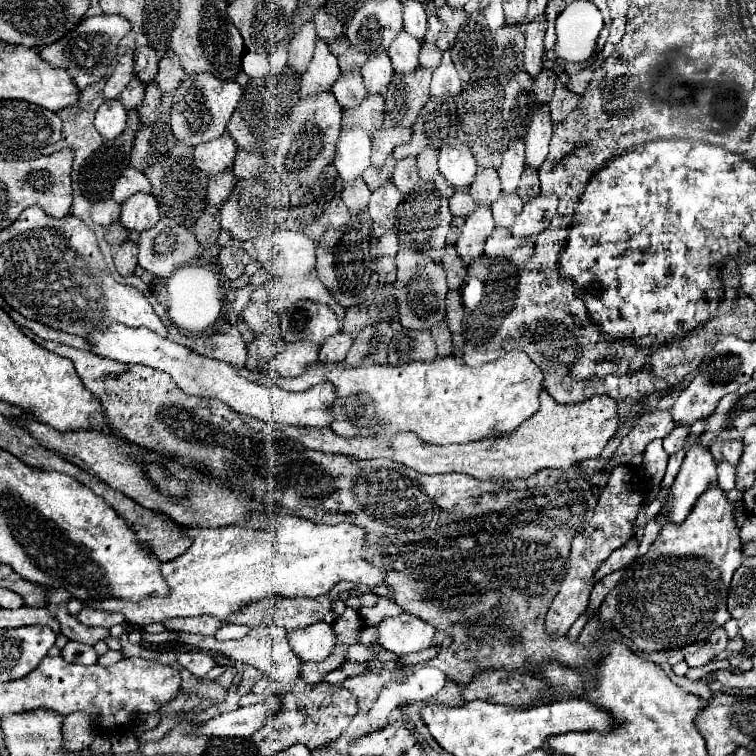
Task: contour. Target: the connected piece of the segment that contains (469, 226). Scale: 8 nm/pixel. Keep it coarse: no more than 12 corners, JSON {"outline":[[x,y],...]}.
{"outline":[[476,205],[456,243],[466,263],[482,255],[494,229],[490,205]]}

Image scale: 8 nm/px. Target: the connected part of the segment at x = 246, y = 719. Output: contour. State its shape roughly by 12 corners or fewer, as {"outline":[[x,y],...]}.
{"outline":[[270,697],[202,723],[208,737],[250,737],[282,709]]}

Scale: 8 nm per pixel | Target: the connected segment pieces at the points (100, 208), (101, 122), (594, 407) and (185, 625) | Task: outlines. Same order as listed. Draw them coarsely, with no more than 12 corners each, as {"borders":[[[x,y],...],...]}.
{"borders":[[[112,199],[96,201],[92,219],[104,227],[120,219],[120,205]],[[106,99],[94,125],[106,139],[126,127],[126,109],[118,99]],[[616,401],[540,409],[510,437],[430,445],[414,433],[340,437],[270,425],[306,449],[390,459],[418,473],[520,479],[598,457]],[[214,617],[172,619],[168,631],[214,635],[220,621]]]}

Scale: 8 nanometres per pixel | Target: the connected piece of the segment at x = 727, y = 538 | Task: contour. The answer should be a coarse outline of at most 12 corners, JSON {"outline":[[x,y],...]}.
{"outline":[[726,491],[666,523],[600,605],[646,653],[730,619],[744,559]]}

